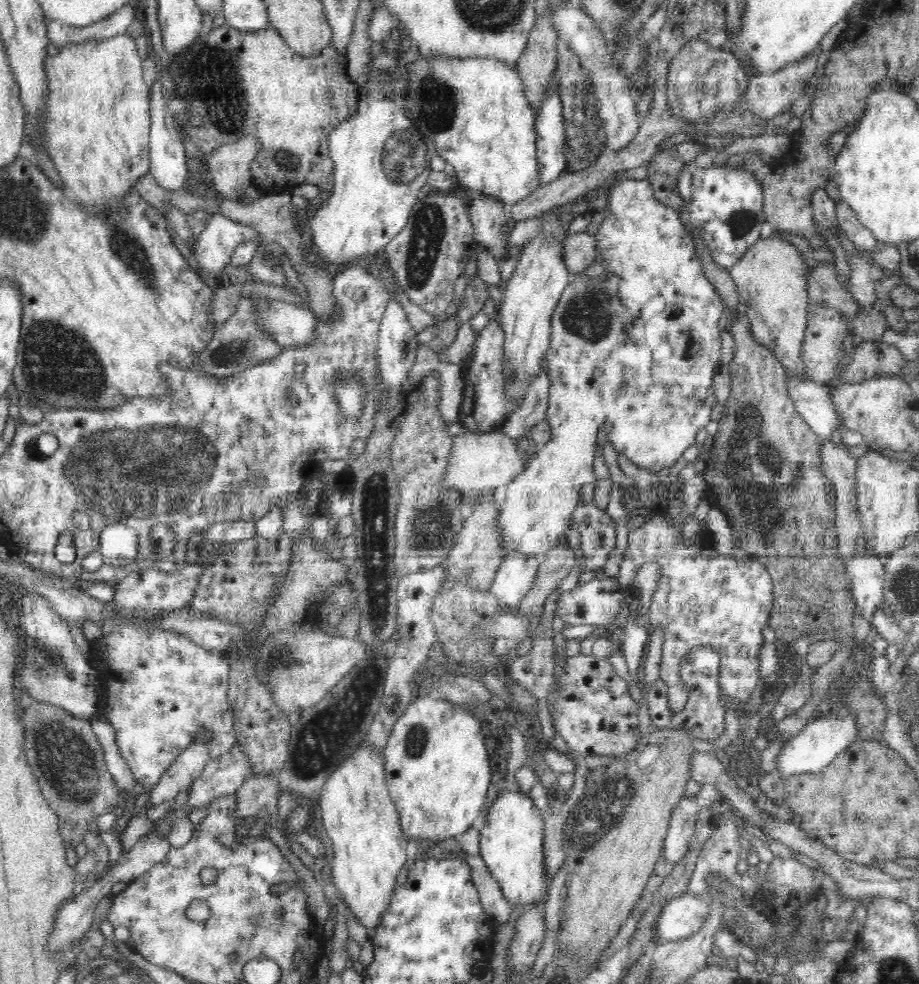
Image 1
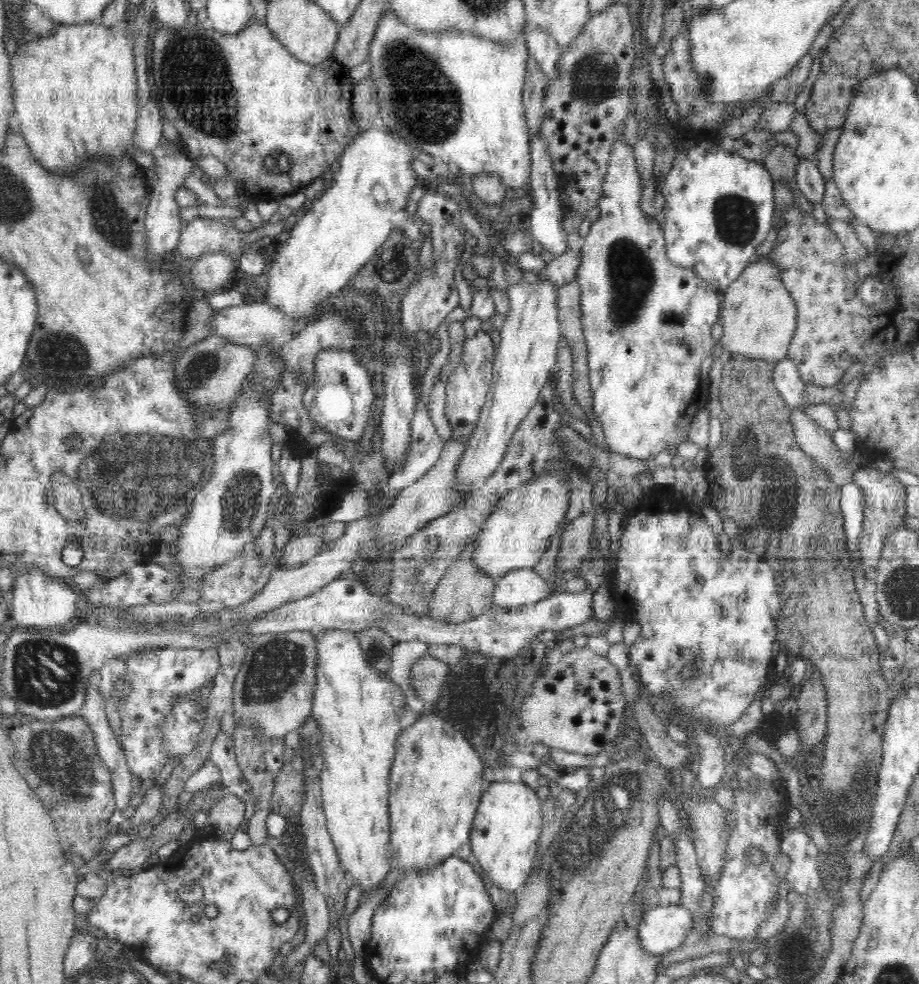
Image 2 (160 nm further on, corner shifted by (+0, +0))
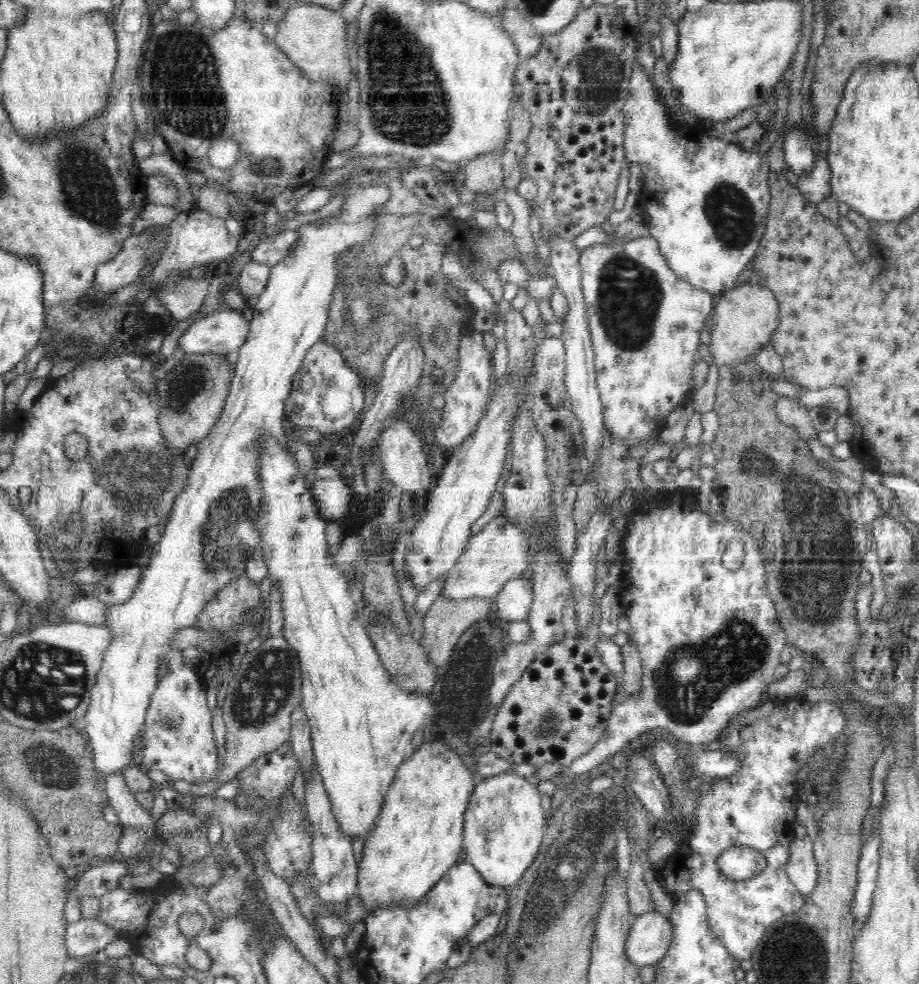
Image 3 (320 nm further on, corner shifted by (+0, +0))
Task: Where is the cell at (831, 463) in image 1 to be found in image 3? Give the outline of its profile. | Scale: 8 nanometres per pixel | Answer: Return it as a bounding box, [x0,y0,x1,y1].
[775,396,819,442]

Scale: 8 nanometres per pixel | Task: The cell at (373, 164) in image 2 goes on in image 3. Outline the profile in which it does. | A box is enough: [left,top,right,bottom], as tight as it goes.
[81,182,390,780]

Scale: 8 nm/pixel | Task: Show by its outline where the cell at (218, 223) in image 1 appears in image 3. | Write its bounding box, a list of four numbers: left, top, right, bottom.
[149,270,212,322]

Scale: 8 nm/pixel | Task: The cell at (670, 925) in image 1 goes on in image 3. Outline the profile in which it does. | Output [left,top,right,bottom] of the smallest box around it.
[625,910,673,967]

